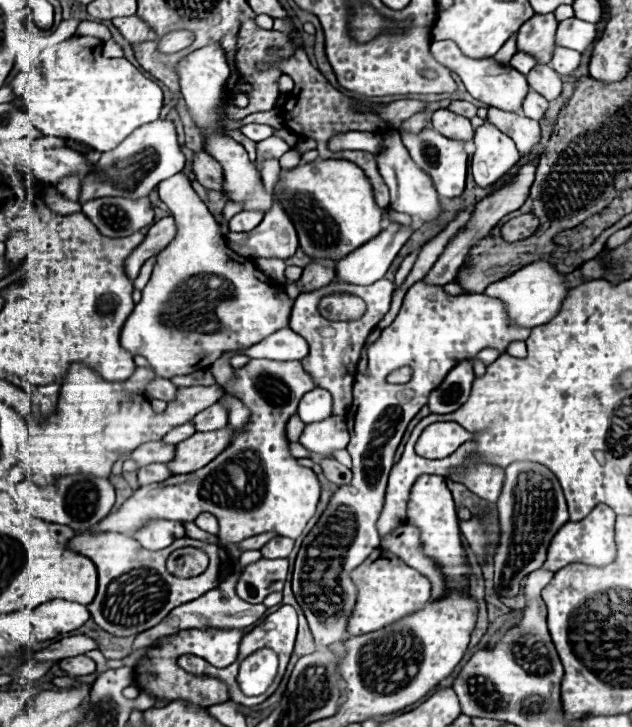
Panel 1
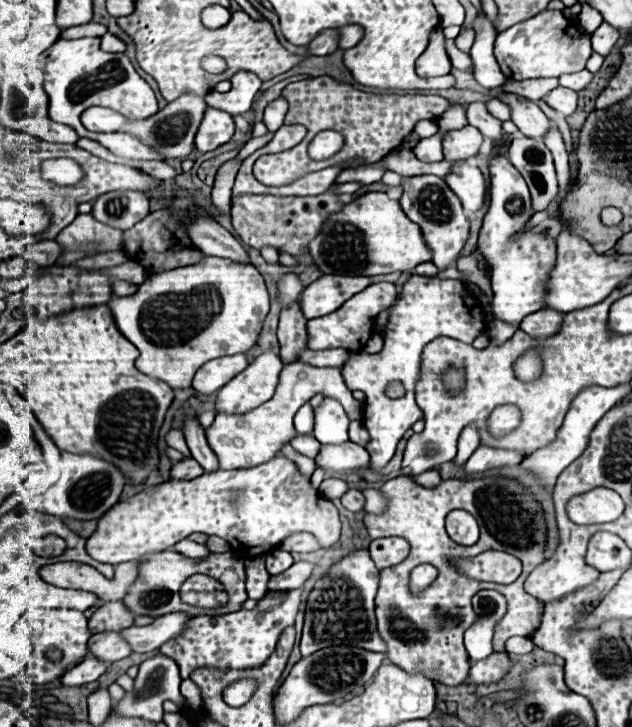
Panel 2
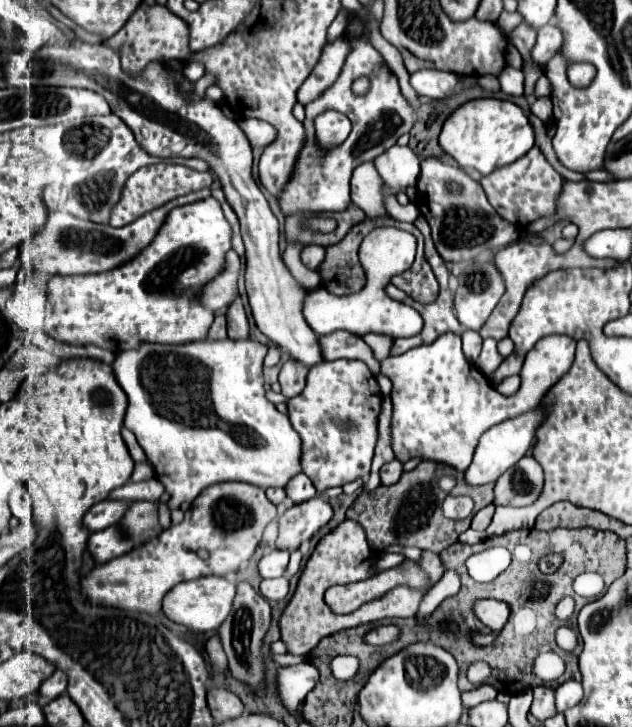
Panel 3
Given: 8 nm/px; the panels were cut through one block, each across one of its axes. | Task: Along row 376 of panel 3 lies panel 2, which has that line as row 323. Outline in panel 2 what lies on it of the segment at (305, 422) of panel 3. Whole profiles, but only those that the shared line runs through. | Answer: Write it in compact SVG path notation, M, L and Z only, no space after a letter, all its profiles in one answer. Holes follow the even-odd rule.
M378 282L368 286L366 290L354 294L354 298L346 300L342 308L338 308L334 314L326 314L322 318L308 320L308 348L312 350L328 350L328 348L344 348L350 352L362 350L370 336L374 334L374 318L380 310L390 306L390 302L396 298L396 288L390 282Z

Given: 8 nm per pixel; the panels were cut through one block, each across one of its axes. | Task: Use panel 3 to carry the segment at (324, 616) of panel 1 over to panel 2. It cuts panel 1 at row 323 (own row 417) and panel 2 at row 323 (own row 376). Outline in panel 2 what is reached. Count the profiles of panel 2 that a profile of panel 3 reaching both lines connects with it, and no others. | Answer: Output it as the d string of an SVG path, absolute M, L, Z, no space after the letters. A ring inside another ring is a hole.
M412 276L404 284L402 296L390 314L384 348L378 354L366 354L366 352L352 354L344 364L342 376L346 386L350 390L364 390L366 394L362 420L364 420L364 428L370 434L370 442L364 448L370 452L370 470L374 474L378 474L394 456L396 444L404 436L404 432L410 430L412 424L424 416L414 400L414 384L418 380L420 354L426 340L448 336L472 344L480 336L480 332L486 332L486 320L482 316L482 308L478 308L480 302L474 300L472 296L468 298L466 294L466 306L464 306L466 290L468 288L462 280ZM538 310L522 320L522 330L538 340L550 338L550 334L558 334L564 314L558 314L556 310ZM392 382L404 384L406 394L402 398L386 396L386 388Z

